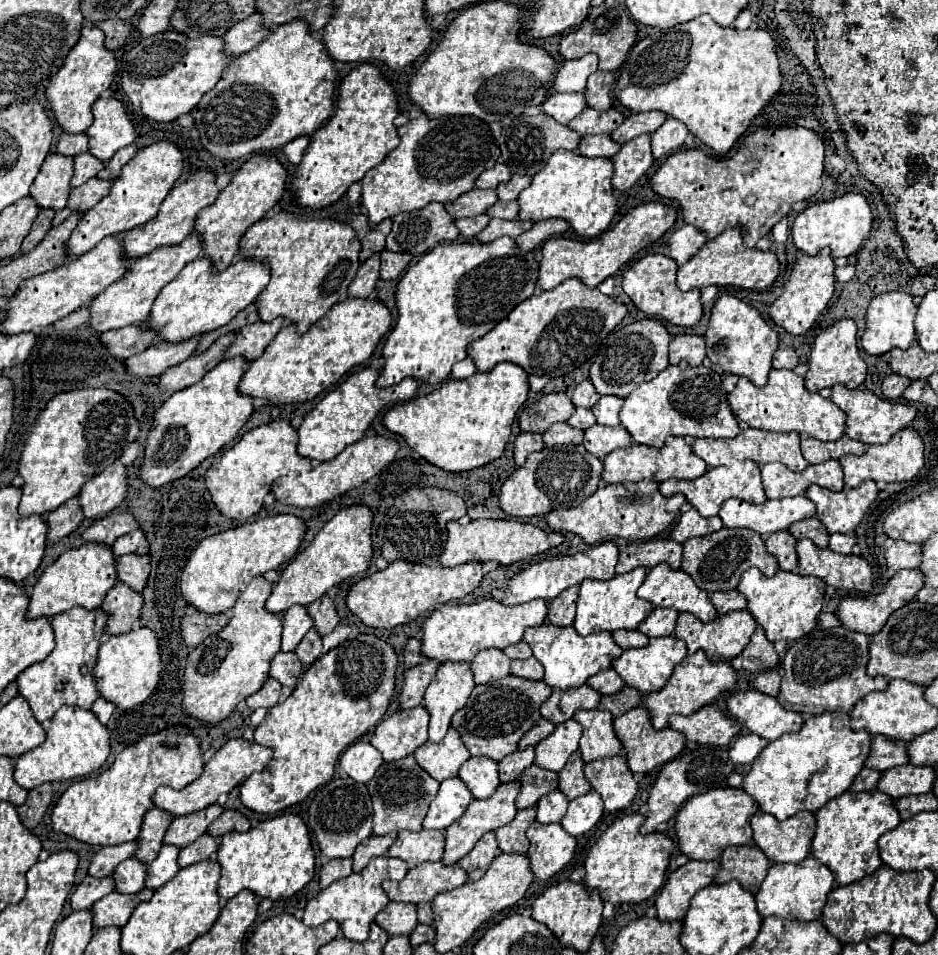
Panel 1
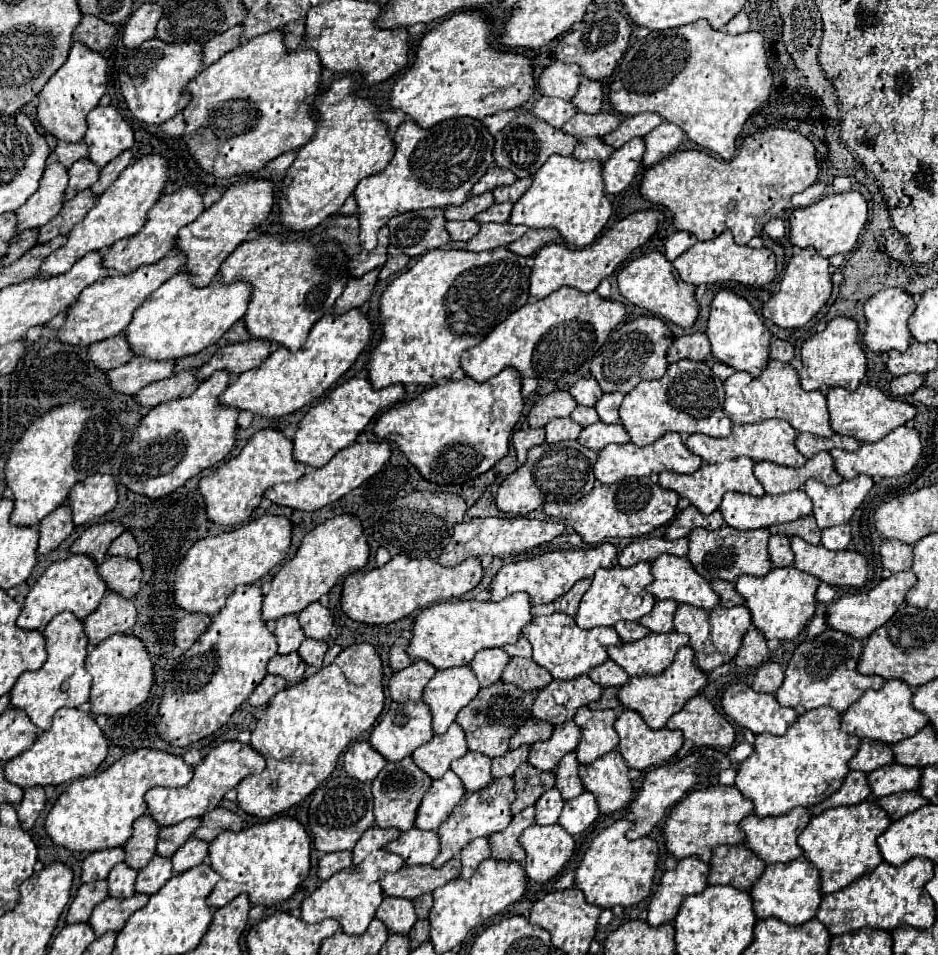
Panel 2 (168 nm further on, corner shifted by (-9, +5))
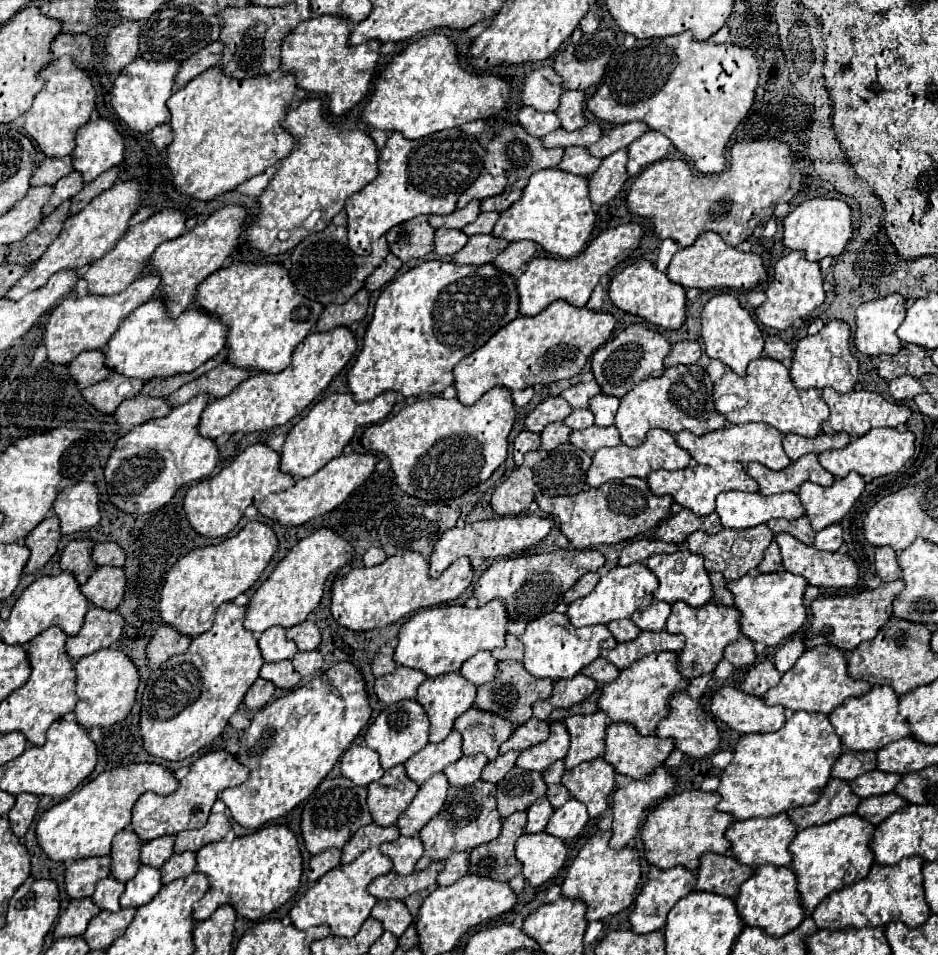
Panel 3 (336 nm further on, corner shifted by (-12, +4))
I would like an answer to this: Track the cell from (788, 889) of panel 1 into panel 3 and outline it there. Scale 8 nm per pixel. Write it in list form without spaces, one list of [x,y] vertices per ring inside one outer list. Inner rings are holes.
[[[772,865],[758,867],[754,875],[740,887],[736,907],[746,925],[750,927],[756,925],[774,937],[790,933],[806,917],[806,911],[800,905],[800,893],[796,891],[796,873],[790,867],[772,867]]]

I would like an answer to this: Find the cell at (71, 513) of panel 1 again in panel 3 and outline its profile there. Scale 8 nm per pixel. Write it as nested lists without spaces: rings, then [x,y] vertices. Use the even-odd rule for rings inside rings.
[[[54,515],[44,519],[34,531],[30,531],[30,535],[26,537],[24,543],[26,543],[26,547],[30,547],[32,555],[30,555],[24,571],[34,573],[40,567],[44,567],[52,559],[52,555],[56,553],[60,537],[62,537],[60,521]]]

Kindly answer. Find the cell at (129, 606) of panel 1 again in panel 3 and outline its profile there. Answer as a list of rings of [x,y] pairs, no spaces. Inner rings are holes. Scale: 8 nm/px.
[[[90,607],[86,621],[78,635],[68,639],[66,651],[76,661],[94,651],[106,649],[116,643],[124,629],[124,617],[118,611],[104,611],[102,607]]]

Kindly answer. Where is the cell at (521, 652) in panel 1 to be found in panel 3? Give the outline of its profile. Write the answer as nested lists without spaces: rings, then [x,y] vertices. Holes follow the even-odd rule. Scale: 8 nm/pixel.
[[[506,635],[506,647],[504,647],[504,649],[494,649],[492,655],[494,655],[498,661],[504,661],[504,659],[522,661],[522,657],[524,657],[524,647],[522,647],[522,643],[518,641],[518,637]]]

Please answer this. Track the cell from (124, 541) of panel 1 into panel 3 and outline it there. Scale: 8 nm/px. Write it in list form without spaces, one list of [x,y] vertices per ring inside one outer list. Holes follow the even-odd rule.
[[[98,543],[94,547],[94,553],[92,553],[92,559],[96,565],[114,565],[114,567],[122,567],[124,565],[124,551],[118,543]]]

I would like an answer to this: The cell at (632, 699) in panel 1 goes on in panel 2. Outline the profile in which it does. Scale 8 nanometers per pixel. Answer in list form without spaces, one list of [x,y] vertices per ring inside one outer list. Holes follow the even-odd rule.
[[[603,688],[601,698],[597,702],[589,704],[589,708],[591,710],[605,710],[605,708],[613,708],[615,710],[615,708],[621,708],[621,704],[617,700],[617,690],[619,688]]]

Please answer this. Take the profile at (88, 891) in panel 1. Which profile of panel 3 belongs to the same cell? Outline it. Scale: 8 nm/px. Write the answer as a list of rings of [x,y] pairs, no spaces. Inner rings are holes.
[[[92,897],[72,899],[68,909],[60,915],[54,935],[56,937],[82,935],[86,931],[86,927],[88,927],[88,921],[98,913],[100,913],[100,909],[96,909],[96,903],[92,903]]]

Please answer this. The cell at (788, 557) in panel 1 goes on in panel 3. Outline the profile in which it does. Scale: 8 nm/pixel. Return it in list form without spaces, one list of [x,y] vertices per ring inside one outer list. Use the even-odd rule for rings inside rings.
[[[772,541],[770,547],[766,549],[764,553],[764,559],[758,567],[760,573],[774,573],[774,571],[780,571],[782,569],[782,559],[780,559],[780,547],[776,547],[776,543]]]

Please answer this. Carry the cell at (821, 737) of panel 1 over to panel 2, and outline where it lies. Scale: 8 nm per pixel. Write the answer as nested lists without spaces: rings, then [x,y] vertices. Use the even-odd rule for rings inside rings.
[[[815,708],[801,714],[783,736],[757,734],[753,754],[737,768],[735,788],[753,802],[759,818],[779,816],[797,806],[815,806],[841,788],[847,762],[857,752],[859,738],[845,734],[839,726],[841,714],[833,708]]]

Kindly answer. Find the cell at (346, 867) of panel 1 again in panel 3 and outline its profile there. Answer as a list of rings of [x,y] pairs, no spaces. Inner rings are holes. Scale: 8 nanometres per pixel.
[[[328,849],[310,859],[310,871],[308,871],[308,881],[316,883],[324,873],[332,871],[334,867],[340,865],[342,851],[340,849]]]

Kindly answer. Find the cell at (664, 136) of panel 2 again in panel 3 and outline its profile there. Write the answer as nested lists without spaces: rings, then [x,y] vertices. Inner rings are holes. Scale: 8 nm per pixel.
[[[648,131],[628,147],[628,175],[634,177],[648,165],[660,161],[670,147],[670,139],[658,131]]]

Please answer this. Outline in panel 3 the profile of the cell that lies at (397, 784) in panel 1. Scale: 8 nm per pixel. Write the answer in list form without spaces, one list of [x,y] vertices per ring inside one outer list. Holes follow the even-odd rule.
[[[404,765],[388,769],[382,779],[368,785],[368,809],[376,825],[396,825],[398,817],[408,809],[420,785],[406,775]]]

